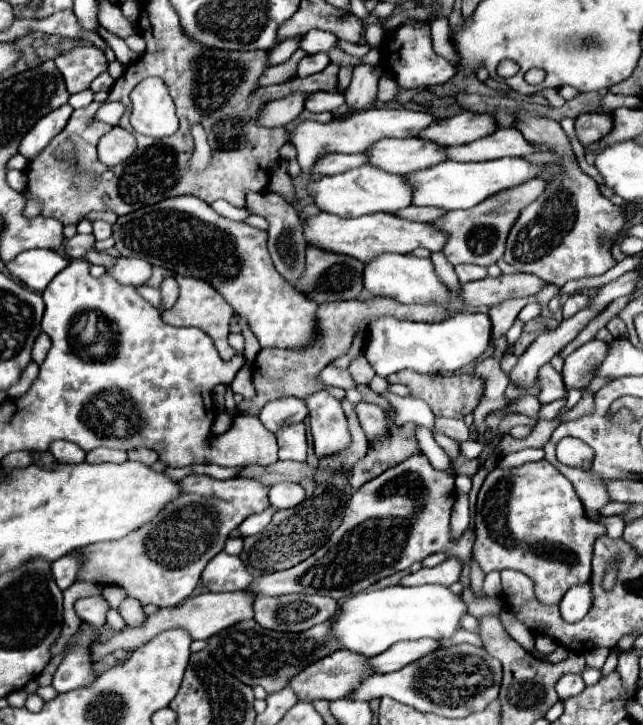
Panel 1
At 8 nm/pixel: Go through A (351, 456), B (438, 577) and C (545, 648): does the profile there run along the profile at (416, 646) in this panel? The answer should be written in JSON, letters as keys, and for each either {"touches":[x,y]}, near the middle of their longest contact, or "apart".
{"A":"apart","B":"apart","C":"apart"}

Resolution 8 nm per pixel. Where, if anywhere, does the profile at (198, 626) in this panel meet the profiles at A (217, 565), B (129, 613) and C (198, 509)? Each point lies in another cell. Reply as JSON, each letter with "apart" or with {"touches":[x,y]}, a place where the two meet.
{"A":{"touches":[225,591]},"B":{"touches":[138,624]},"C":{"touches":[178,604]}}

